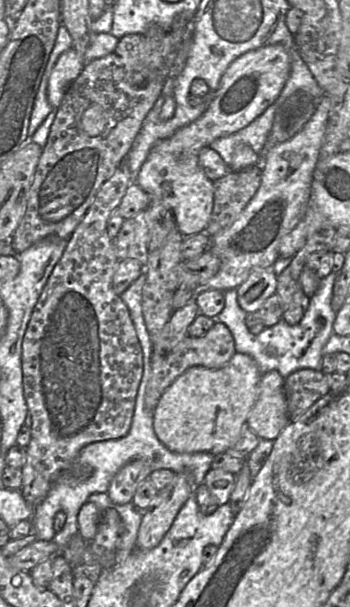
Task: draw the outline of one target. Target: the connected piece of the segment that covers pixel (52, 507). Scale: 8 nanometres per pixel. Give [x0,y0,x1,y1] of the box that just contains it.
[32,271,214,555]

